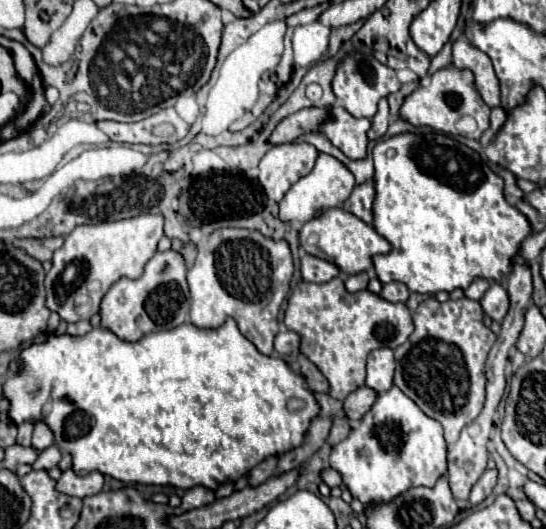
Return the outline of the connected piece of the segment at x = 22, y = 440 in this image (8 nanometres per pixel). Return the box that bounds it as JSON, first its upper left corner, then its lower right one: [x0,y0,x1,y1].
[18,422,34,446]

